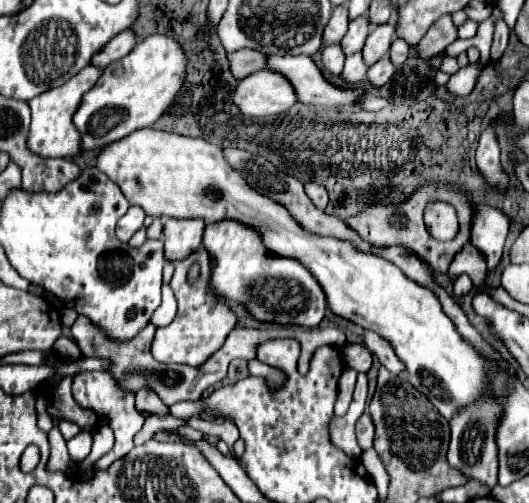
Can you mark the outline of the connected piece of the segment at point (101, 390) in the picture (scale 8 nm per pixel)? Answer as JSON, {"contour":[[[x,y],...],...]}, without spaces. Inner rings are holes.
{"contour":[[[81,372],[81,374],[77,374],[77,376],[73,378],[71,392],[73,392],[73,398],[77,400],[77,404],[79,404],[81,408],[93,410],[99,420],[105,418],[105,420],[107,420],[107,426],[113,428],[113,432],[115,432],[115,438],[117,438],[115,448],[113,448],[109,454],[101,456],[101,458],[93,464],[95,470],[107,470],[109,464],[113,464],[115,460],[123,458],[123,456],[133,448],[133,436],[141,430],[141,426],[143,426],[143,422],[145,422],[143,414],[139,414],[139,412],[135,410],[135,396],[129,394],[129,392],[123,392],[123,390],[115,384],[115,380],[111,378],[111,374],[107,376],[107,372]]]}

